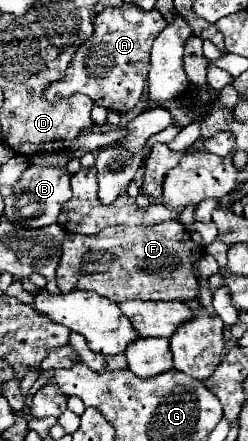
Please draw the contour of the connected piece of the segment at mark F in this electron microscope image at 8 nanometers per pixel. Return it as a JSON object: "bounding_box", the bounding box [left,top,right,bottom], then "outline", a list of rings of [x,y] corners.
{"bounding_box":[57,221,203,303],"outline":[[[165,221],[153,227],[127,227],[115,225],[105,227],[99,235],[67,235],[63,241],[63,255],[57,267],[57,287],[61,293],[85,289],[95,291],[115,303],[127,299],[153,299],[153,301],[185,301],[199,295],[199,285],[193,275],[193,265],[203,257],[199,247],[187,229],[179,221]]]}

